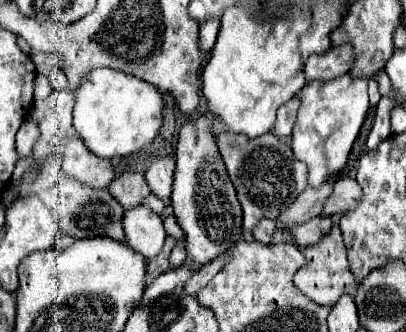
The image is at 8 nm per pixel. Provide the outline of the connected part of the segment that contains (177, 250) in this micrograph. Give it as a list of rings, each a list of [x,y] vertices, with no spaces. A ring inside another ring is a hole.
[[[181,242],[173,248],[173,252],[169,256],[169,262],[171,262],[171,268],[179,268],[179,266],[183,266],[187,262],[187,254],[185,254],[185,248],[183,248]]]

